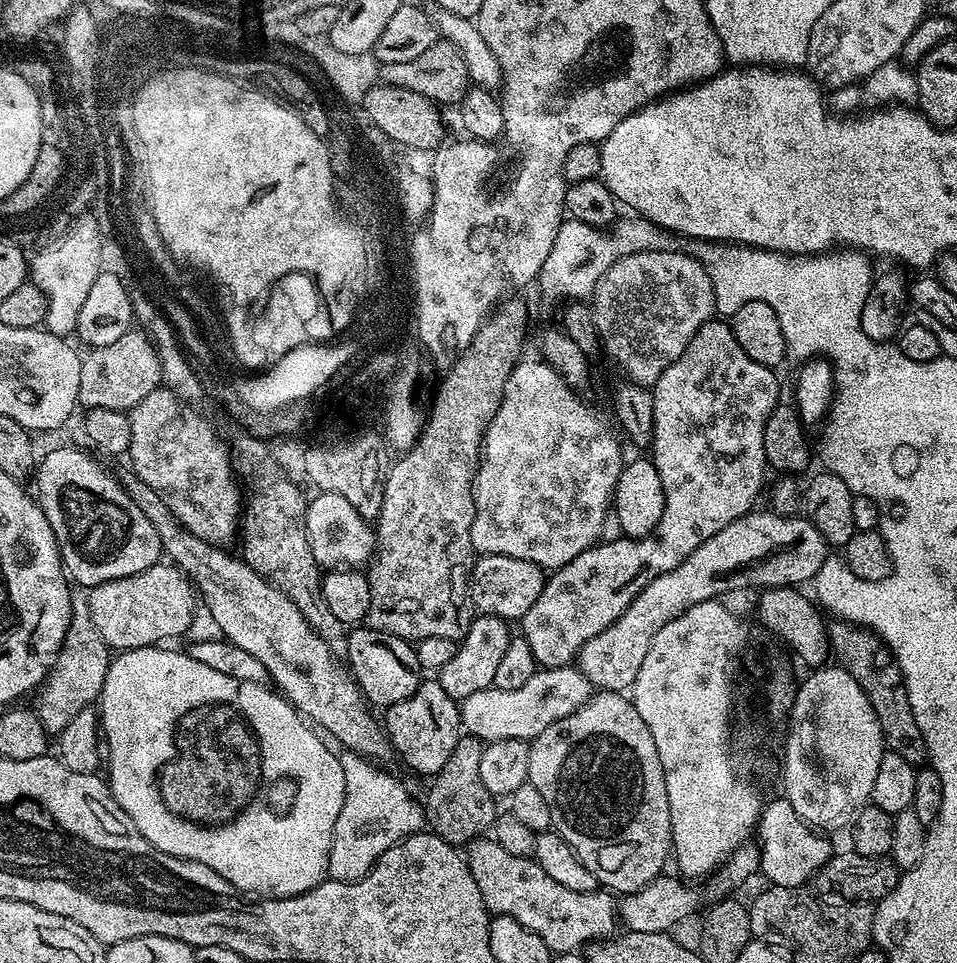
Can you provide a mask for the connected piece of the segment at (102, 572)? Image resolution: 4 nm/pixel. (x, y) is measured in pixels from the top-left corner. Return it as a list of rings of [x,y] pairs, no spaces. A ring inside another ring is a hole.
[[[56,448],[42,456],[34,473],[34,485],[36,484],[37,490],[40,491],[38,503],[44,511],[46,522],[50,522],[56,535],[56,545],[60,548],[64,571],[75,583],[77,580],[78,583],[85,584],[80,586],[88,590],[114,578],[138,574],[150,566],[161,563],[162,560],[160,539],[154,526],[150,526],[149,520],[146,519],[146,514],[138,510],[138,506],[115,475],[111,471],[107,472],[95,460],[97,457],[92,456],[87,456],[76,448]]]

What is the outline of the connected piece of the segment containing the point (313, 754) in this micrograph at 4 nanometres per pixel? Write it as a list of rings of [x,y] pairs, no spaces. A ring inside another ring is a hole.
[[[153,646],[151,648],[129,648],[121,651],[120,656],[111,661],[108,666],[108,673],[106,674],[106,682],[104,689],[100,692],[100,699],[98,701],[98,715],[102,721],[102,732],[106,737],[106,748],[112,751],[112,780],[110,779],[110,787],[112,789],[112,796],[122,806],[122,810],[126,810],[126,814],[134,822],[134,826],[138,826],[138,830],[147,838],[154,847],[162,850],[171,856],[177,856],[183,860],[193,860],[202,866],[210,866],[210,870],[214,870],[222,878],[226,878],[226,882],[230,882],[233,888],[239,890],[244,894],[255,894],[260,898],[275,898],[277,896],[297,896],[303,892],[309,892],[314,886],[318,886],[328,876],[328,859],[330,858],[330,846],[332,845],[332,831],[334,830],[334,822],[338,822],[338,814],[344,805],[344,795],[346,794],[346,778],[344,771],[340,765],[340,756],[337,753],[332,753],[318,737],[317,733],[310,727],[309,721],[301,716],[279,691],[273,690],[271,687],[255,684],[254,682],[246,682],[239,680],[233,676],[220,674],[216,670],[212,670],[208,666],[204,666],[202,662],[195,661],[187,651],[180,650],[180,652],[171,652],[171,647],[168,646]],[[184,816],[224,816],[225,824],[195,824],[192,820],[187,820]]]

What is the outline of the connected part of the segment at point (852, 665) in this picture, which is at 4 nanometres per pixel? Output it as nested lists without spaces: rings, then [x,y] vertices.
[[[833,619],[828,624],[828,642],[838,659],[839,667],[847,669],[870,698],[874,710],[880,716],[887,751],[906,758],[913,766],[920,766],[929,759],[928,743],[914,720],[910,698],[906,694],[904,675],[888,645],[870,628],[851,624],[848,620]]]

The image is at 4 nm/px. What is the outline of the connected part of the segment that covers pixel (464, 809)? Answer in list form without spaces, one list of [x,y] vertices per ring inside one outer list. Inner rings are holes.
[[[463,735],[455,744],[450,761],[433,777],[427,798],[424,798],[425,819],[429,829],[448,844],[464,846],[476,835],[476,765],[481,762],[483,741]]]

